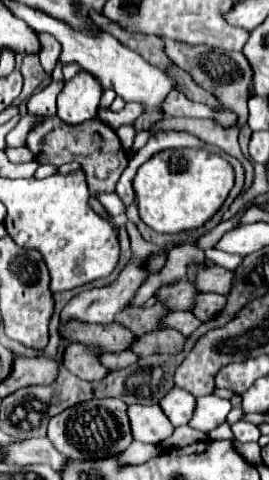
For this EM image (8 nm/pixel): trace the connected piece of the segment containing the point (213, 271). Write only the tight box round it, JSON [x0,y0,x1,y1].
[192,267,232,295]

